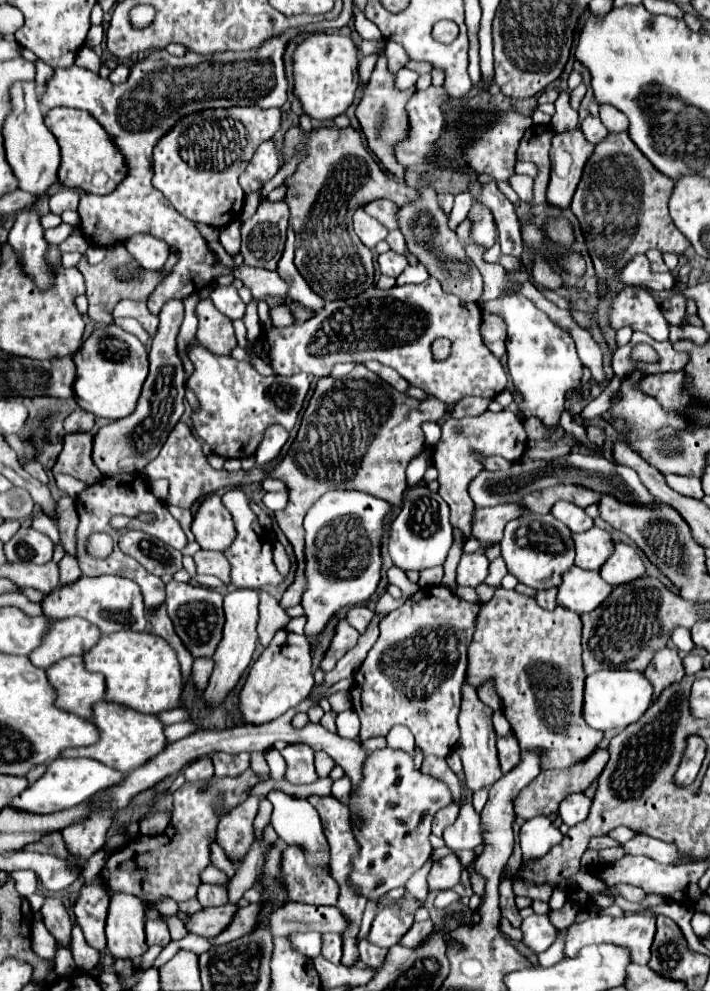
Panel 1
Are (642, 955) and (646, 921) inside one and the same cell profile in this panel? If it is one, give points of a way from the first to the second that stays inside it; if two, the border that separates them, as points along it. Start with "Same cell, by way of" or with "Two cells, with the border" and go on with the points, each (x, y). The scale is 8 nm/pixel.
Same cell, by way of (646, 938)

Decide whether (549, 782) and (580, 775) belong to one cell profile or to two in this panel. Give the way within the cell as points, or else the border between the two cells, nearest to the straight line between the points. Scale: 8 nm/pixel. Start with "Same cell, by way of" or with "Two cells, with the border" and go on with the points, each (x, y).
Same cell, by way of (564, 778)

